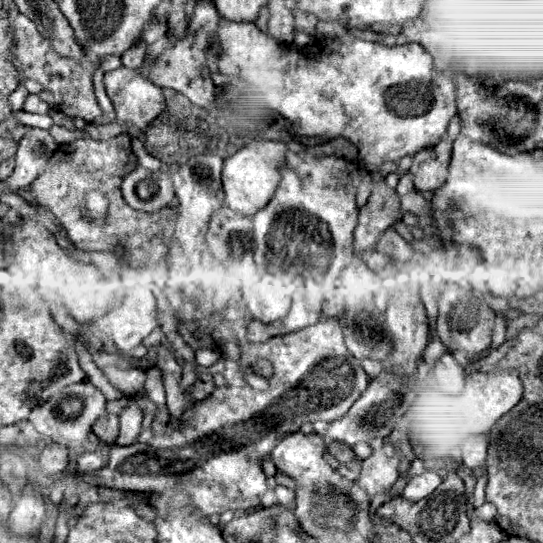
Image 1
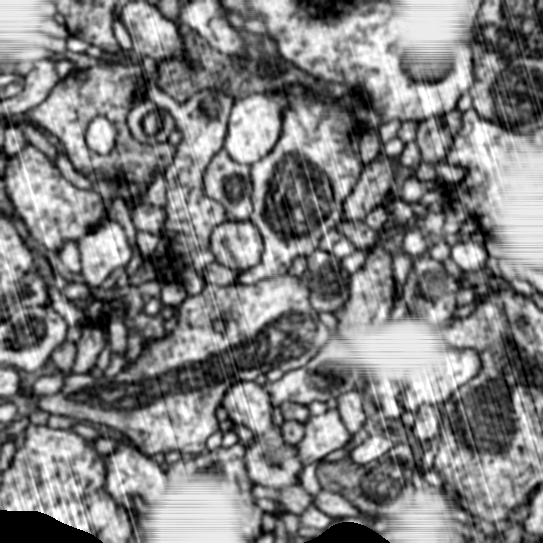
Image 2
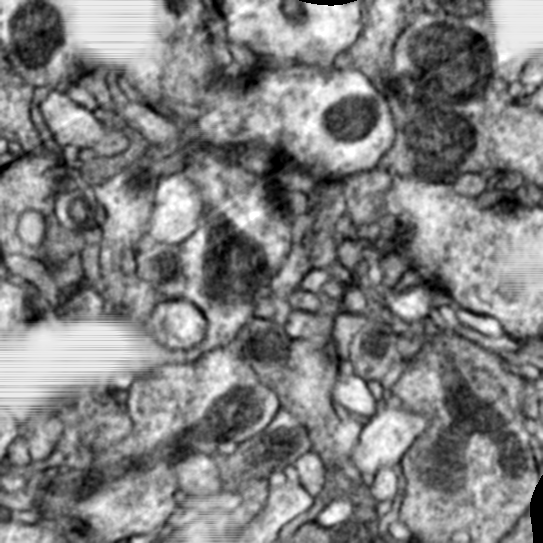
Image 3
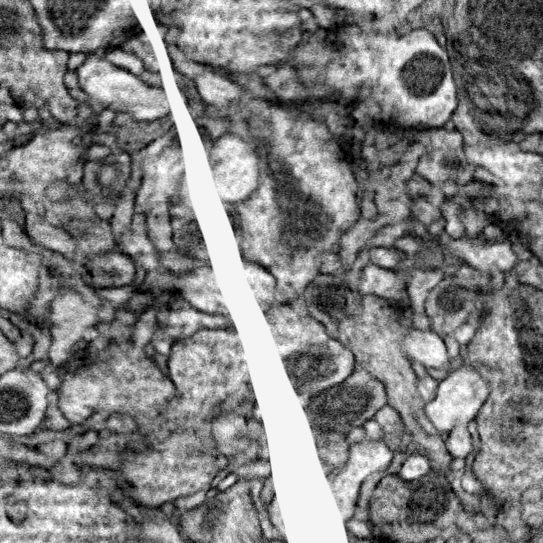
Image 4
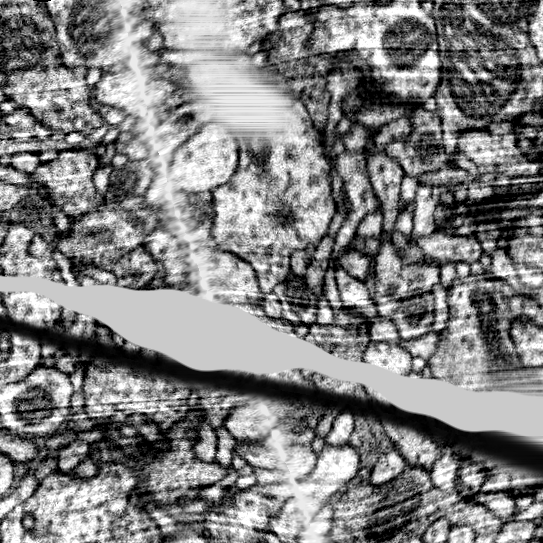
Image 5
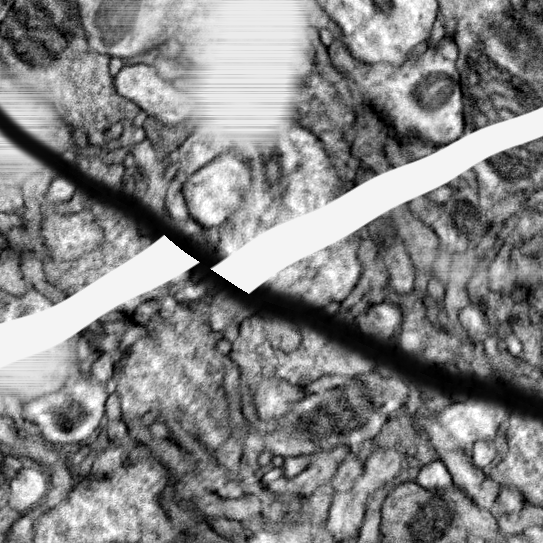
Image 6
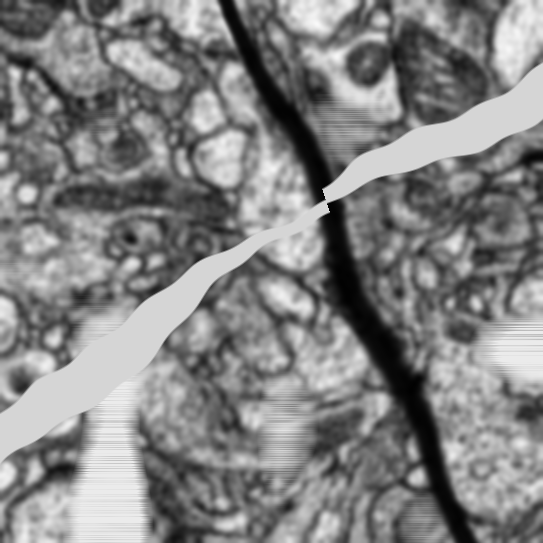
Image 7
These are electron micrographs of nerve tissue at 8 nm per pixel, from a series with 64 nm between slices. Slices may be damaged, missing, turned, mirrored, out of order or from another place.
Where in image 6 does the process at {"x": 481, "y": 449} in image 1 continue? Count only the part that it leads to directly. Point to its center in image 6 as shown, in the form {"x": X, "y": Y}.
{"x": 484, "y": 454}

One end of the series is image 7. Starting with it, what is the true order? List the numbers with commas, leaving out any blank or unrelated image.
7, 6, 5, 4, 3, 2, 1

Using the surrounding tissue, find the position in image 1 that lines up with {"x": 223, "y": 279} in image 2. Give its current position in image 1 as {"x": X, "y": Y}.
{"x": 255, "y": 334}

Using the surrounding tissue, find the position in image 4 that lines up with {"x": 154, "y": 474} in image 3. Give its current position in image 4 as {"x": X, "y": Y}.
{"x": 199, "y": 437}

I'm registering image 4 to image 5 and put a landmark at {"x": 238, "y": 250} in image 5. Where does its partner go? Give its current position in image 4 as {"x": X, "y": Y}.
{"x": 259, "y": 261}

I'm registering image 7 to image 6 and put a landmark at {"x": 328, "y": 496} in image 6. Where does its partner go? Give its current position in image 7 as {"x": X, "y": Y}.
{"x": 315, "y": 506}

